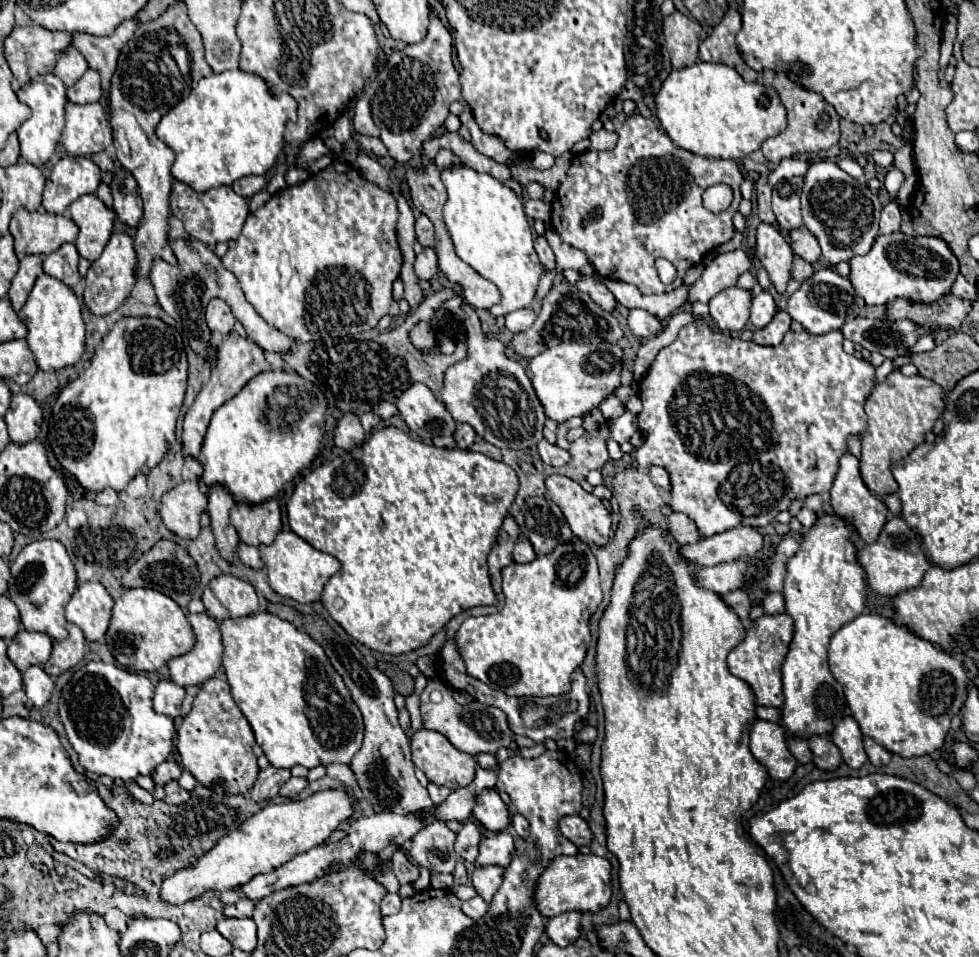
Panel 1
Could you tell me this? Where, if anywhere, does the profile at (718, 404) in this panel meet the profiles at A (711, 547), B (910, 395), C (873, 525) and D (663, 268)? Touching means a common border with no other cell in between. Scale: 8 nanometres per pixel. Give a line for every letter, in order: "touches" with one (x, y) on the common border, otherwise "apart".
A: touches (730, 529)
B: touches (864, 410)
C: touches (837, 471)
D: apart

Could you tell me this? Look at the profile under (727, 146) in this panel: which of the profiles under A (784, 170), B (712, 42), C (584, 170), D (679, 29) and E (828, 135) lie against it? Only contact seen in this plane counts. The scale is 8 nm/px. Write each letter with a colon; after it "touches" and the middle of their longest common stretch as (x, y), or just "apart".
A: apart
B: touches (730, 67)
C: touches (692, 151)
D: touches (684, 67)
E: touches (786, 116)

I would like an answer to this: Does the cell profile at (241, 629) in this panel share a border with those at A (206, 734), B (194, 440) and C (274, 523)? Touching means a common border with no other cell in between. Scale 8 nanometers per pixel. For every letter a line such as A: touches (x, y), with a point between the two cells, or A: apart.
A: touches (240, 709)
B: apart
C: apart

